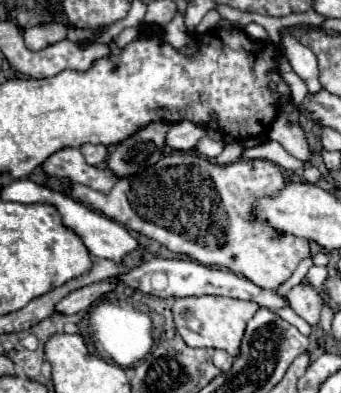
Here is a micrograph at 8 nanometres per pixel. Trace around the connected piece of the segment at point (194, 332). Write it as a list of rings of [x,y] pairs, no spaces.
[[[214,295],[182,297],[182,299],[174,299],[172,305],[176,331],[180,333],[180,337],[188,347],[224,349],[232,357],[240,355],[240,341],[244,337],[244,329],[256,311],[258,311],[258,303],[230,299],[230,297],[214,297]]]

